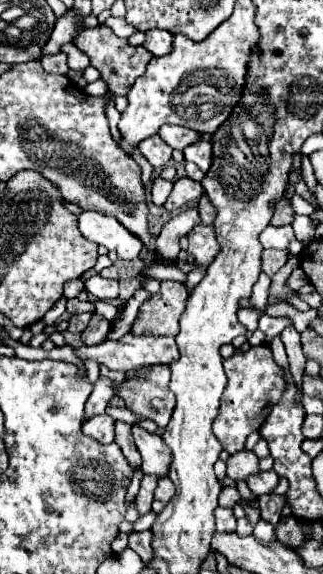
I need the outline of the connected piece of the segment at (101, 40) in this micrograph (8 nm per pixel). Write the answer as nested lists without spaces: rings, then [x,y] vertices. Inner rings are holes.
[[[97,25],[93,29],[83,29],[73,43],[75,43],[75,47],[79,51],[83,51],[89,57],[91,65],[101,73],[101,79],[107,83],[109,95],[113,95],[113,97],[119,97],[119,95],[121,97],[127,97],[127,93],[133,87],[135,79],[145,73],[147,63],[153,59],[153,53],[147,51],[143,45],[137,45],[137,47],[129,45],[127,39],[117,37],[105,25]]]

